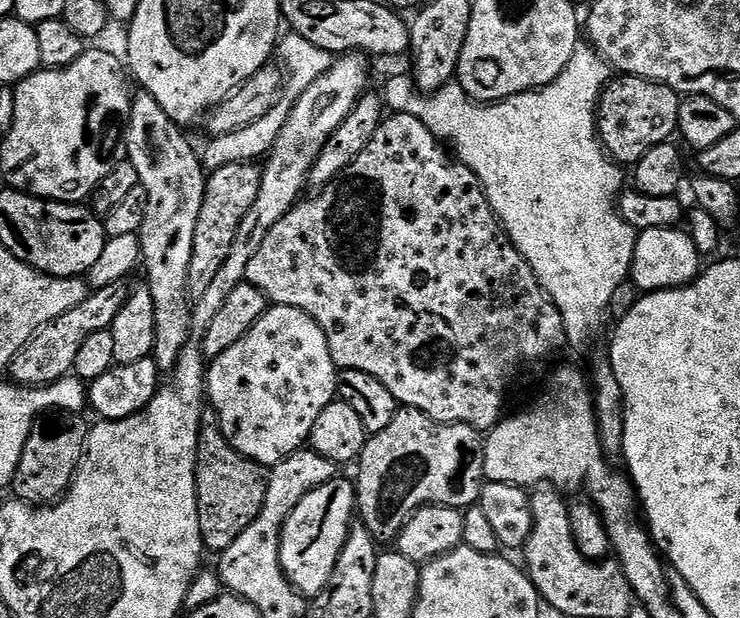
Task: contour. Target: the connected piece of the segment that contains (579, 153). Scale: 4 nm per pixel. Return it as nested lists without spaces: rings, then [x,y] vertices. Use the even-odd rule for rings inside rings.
[[[576,47],[574,58],[570,58],[566,70],[562,70],[562,74],[558,74],[558,78],[554,78],[554,82],[550,82],[544,88],[537,88],[534,92],[523,92],[517,96],[511,96],[508,100],[477,102],[466,94],[466,90],[459,82],[447,84],[446,87],[439,88],[436,92],[425,94],[417,88],[415,80],[408,74],[392,76],[385,82],[384,88],[382,87],[384,106],[389,113],[414,114],[414,118],[418,118],[418,122],[425,124],[440,141],[447,142],[449,145],[456,144],[454,152],[460,163],[466,165],[470,170],[474,170],[474,174],[482,181],[486,194],[490,198],[490,206],[494,210],[494,214],[500,219],[506,231],[508,231],[508,236],[514,242],[516,249],[524,255],[526,262],[530,262],[534,274],[540,280],[540,285],[544,287],[544,293],[558,306],[558,310],[562,314],[562,322],[564,323],[567,347],[569,349],[571,347],[577,348],[580,352],[588,352],[595,346],[596,339],[599,338],[600,331],[604,328],[604,319],[609,319],[614,290],[618,290],[618,286],[622,286],[622,282],[629,279],[632,275],[634,248],[638,235],[636,229],[629,226],[620,217],[620,209],[618,207],[620,194],[626,188],[626,183],[624,184],[625,169],[605,152],[598,135],[600,96],[604,93],[604,88],[609,82],[610,69],[606,61],[596,52],[595,47],[584,47]]]

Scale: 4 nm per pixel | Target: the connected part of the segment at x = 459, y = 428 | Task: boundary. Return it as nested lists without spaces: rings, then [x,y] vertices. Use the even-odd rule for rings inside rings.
[[[417,408],[397,411],[394,422],[390,422],[386,430],[371,433],[360,452],[360,469],[354,475],[359,523],[370,530],[377,545],[388,546],[400,535],[408,519],[427,504],[441,504],[461,510],[473,507],[479,501],[486,483],[484,441],[485,437],[468,424],[439,424]]]

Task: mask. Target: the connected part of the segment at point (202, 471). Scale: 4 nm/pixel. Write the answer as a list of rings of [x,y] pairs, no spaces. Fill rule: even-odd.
[[[201,423],[196,451],[196,497],[202,538],[209,553],[225,552],[230,542],[234,542],[234,538],[238,538],[242,530],[246,530],[246,526],[258,518],[262,502],[266,502],[267,489],[268,472],[265,465],[238,454],[238,450],[234,450],[234,446],[222,434],[219,424]]]

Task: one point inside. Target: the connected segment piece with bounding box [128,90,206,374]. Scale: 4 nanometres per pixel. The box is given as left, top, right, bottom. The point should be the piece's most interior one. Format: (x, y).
(172, 173)

